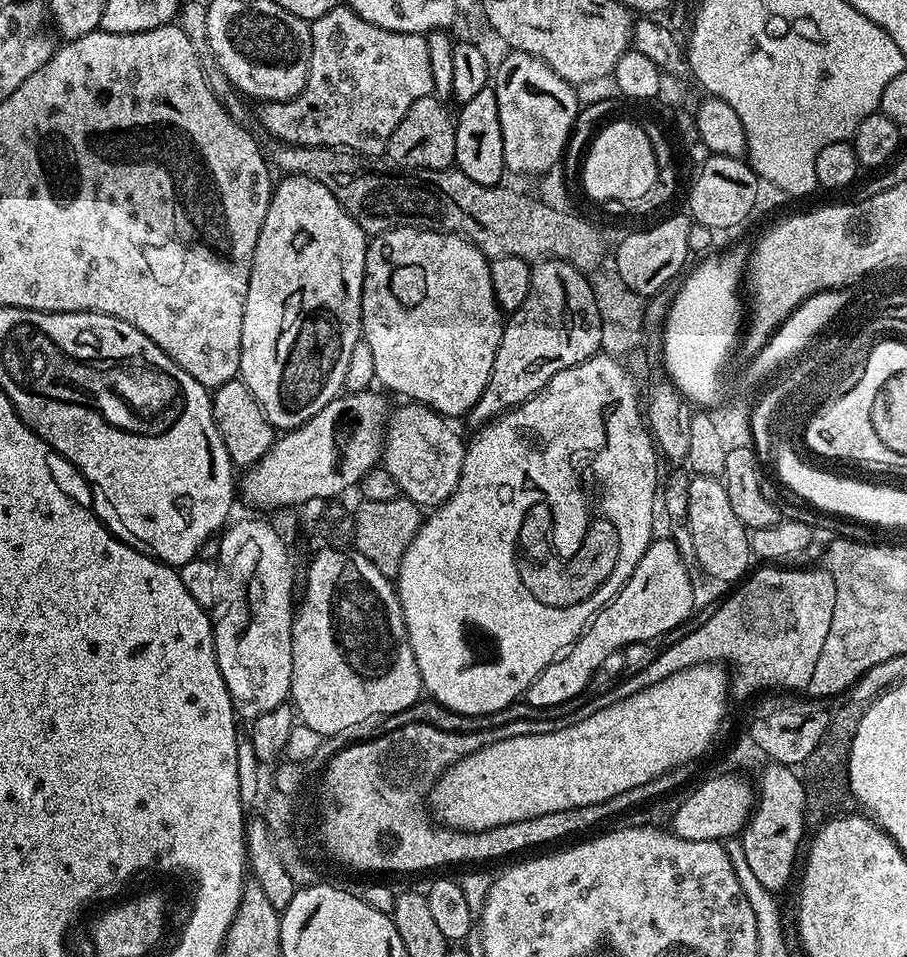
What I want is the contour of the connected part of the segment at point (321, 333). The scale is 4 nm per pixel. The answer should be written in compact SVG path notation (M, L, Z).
M285 175L284 180L275 185L272 190L272 201L268 207L266 214L266 222L262 222L262 234L258 234L258 246L254 246L254 262L250 270L250 286L246 290L246 310L242 314L242 350L240 351L240 375L239 379L243 380L244 385L250 390L250 394L254 394L254 398L262 406L262 410L266 414L266 418L272 423L272 427L277 430L287 430L297 428L306 423L310 418L314 418L314 414L318 414L322 410L322 406L326 406L337 396L345 391L344 379L346 378L346 370L350 370L350 354L354 354L354 346L362 338L362 286L364 285L364 271L366 270L366 250L370 239L369 233L362 230L362 226L358 226L358 222L354 222L354 218L350 218L350 214L346 214L346 210L338 202L338 198L329 188L322 182L318 182L309 176L290 176Z

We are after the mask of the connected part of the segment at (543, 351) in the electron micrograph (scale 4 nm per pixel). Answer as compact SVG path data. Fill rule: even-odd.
M565 260L539 261L532 269L526 302L504 320L502 342L498 342L498 354L494 354L494 370L486 390L482 390L478 402L468 411L466 423L472 430L483 428L488 421L541 392L554 374L597 355L604 343L591 279Z

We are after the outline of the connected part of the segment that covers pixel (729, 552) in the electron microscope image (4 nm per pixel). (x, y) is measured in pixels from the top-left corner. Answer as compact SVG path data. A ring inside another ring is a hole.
M698 475L689 479L689 524L697 555L695 563L710 579L732 586L749 575L754 564L748 541L750 532L742 522L738 522L738 514L734 514L730 506L723 479Z

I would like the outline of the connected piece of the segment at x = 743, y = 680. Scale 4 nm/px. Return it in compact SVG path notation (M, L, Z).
M760 566L760 569L757 567L755 571L751 573L741 583L739 586L733 587L732 592L700 625L697 626L693 632L688 632L685 636L677 635L669 648L664 648L656 657L650 661L645 668L640 668L636 673L630 675L626 680L622 681L620 684L612 687L610 690L586 701L584 704L576 707L574 710L570 711L564 716L556 716L560 714L554 714L552 718L546 718L544 720L528 720L526 718L518 718L516 720L510 720L498 727L496 727L493 732L447 732L444 728L435 728L432 724L400 724L397 728L392 728L389 730L385 736L376 736L373 740L364 740L361 744L352 744L349 748L344 748L341 752L336 752L332 756L332 761L324 768L324 781L320 784L320 840L324 843L324 852L332 860L337 860L340 864L345 864L348 868L357 868L360 872L424 872L427 868L444 868L447 864L464 864L467 860L500 860L503 856L512 856L515 852L524 852L527 848L536 848L532 850L540 850L543 844L552 844L555 840L560 840L563 836L568 836L571 832L580 832L583 828L592 828L595 826L599 820L604 820L607 816L616 816L621 812L621 814L627 813L636 807L645 805L650 801L658 798L669 795L674 791L678 790L679 784L686 783L692 776L695 767L689 764L680 764L676 768L672 768L668 772L664 772L662 775L652 779L650 782L642 783L634 790L626 790L622 794L618 794L614 798L610 798L606 802L601 804L595 804L594 806L582 806L581 808L575 808L574 810L562 810L561 812L555 812L554 814L542 814L538 818L526 818L522 822L514 822L513 824L507 824L506 826L498 826L497 828L491 828L490 830L482 830L481 832L457 832L454 828L446 828L441 826L427 811L426 801L428 798L429 792L432 791L434 785L436 785L437 780L444 771L451 766L451 764L457 760L460 760L464 756L469 756L471 752L476 752L480 748L485 748L487 744L493 744L498 742L502 738L514 738L515 736L525 736L526 734L546 734L553 733L557 730L564 730L567 726L576 726L581 723L583 720L590 718L591 715L596 714L598 710L604 710L607 706L612 706L615 702L620 702L623 698L628 698L631 694L636 694L640 690L646 690L646 686L654 686L654 682L662 682L666 678L670 678L672 674L678 674L678 670L688 669L690 666L695 664L711 664L713 662L725 662L724 660L730 662L736 672L733 670L734 675L729 681L729 697L736 703L744 702L750 699L754 694L758 693L760 690L799 690L803 691L808 682L810 682L810 677L814 673L814 668L816 666L816 661L820 655L820 651L824 645L824 641L828 636L828 631L830 629L830 624L832 623L832 615L834 613L834 606L836 604L836 586L834 586L834 580L832 580L831 574L825 568L807 567L807 568L795 568L795 567L784 567L784 566Z

